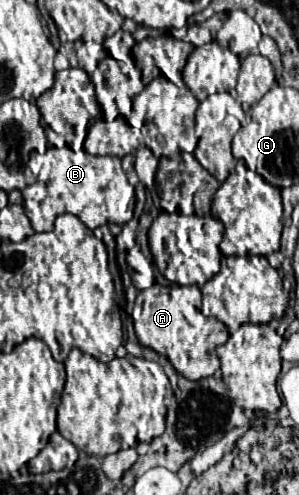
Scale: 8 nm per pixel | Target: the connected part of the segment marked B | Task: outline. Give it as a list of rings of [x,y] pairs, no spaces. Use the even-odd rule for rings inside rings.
[[[85,139],[73,147],[63,147],[63,149],[57,149],[55,145],[47,143],[48,148],[44,155],[35,151],[31,153],[25,167],[25,175],[35,177],[35,183],[23,189],[23,207],[25,207],[25,215],[31,221],[31,227],[37,233],[51,231],[55,217],[61,213],[77,215],[89,229],[97,229],[107,223],[125,225],[133,217],[135,191],[127,183],[127,175],[122,169],[121,159],[89,155],[84,149],[84,141]]]

